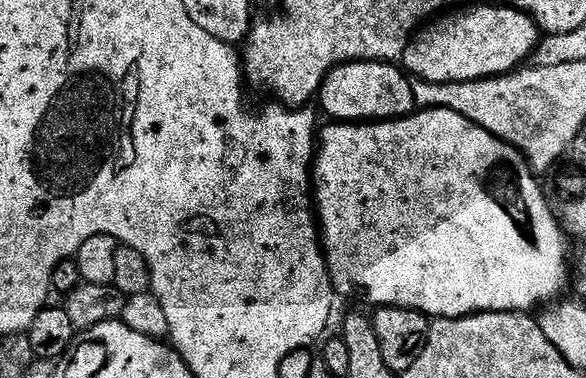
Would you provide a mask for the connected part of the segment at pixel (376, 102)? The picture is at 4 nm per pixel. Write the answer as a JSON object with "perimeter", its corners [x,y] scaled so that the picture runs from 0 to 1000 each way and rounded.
{"perimeter":[[[608,159],[602,169],[577,172],[548,222],[543,265],[573,323],[684,317],[713,286],[703,212],[674,167],[652,159]]]}

